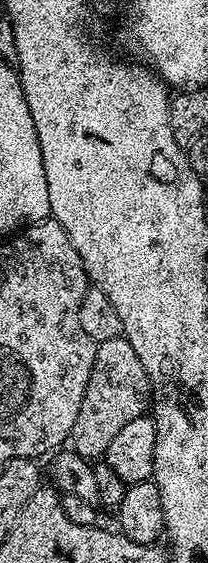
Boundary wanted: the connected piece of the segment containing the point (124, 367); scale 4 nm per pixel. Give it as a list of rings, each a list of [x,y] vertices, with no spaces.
[[[124,337],[98,343],[95,348],[93,372],[89,376],[89,384],[81,400],[81,412],[77,412],[77,420],[73,420],[70,449],[88,460],[102,459],[113,436],[117,436],[117,432],[121,432],[125,424],[144,417],[150,404],[149,376],[137,352],[133,352],[133,344],[129,344]]]

